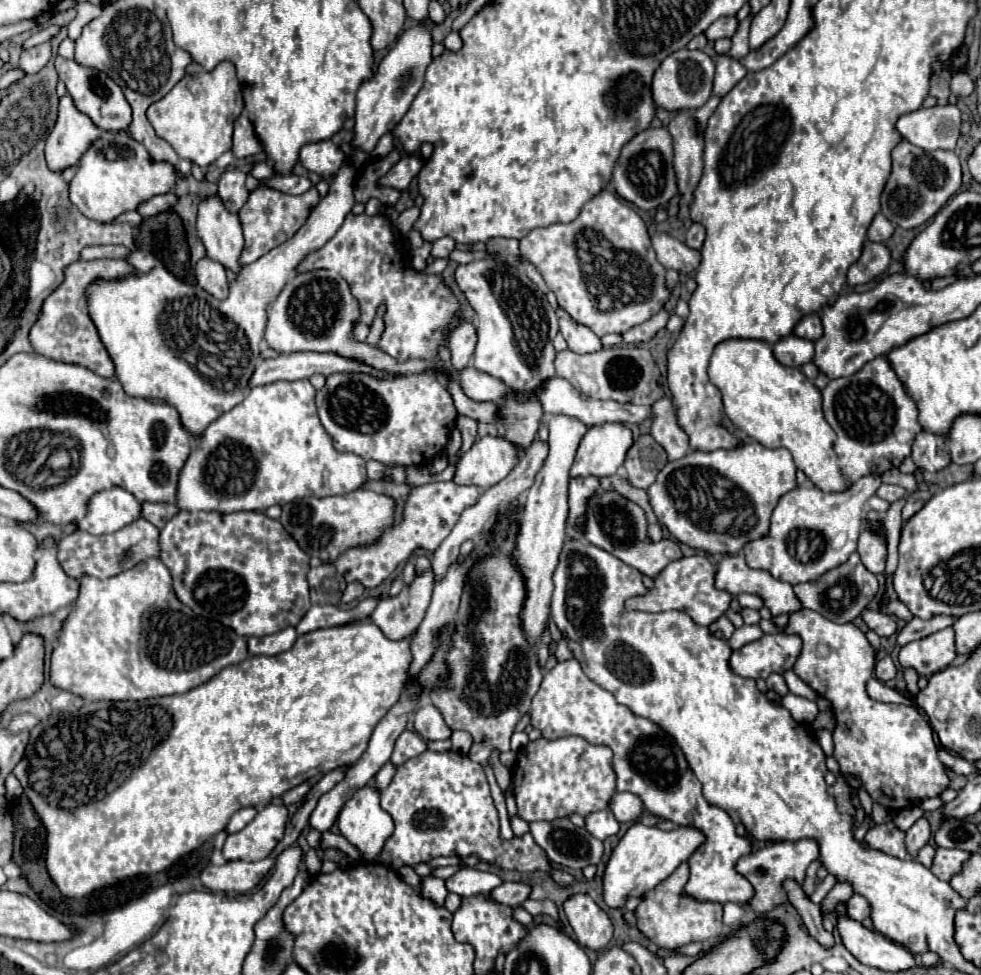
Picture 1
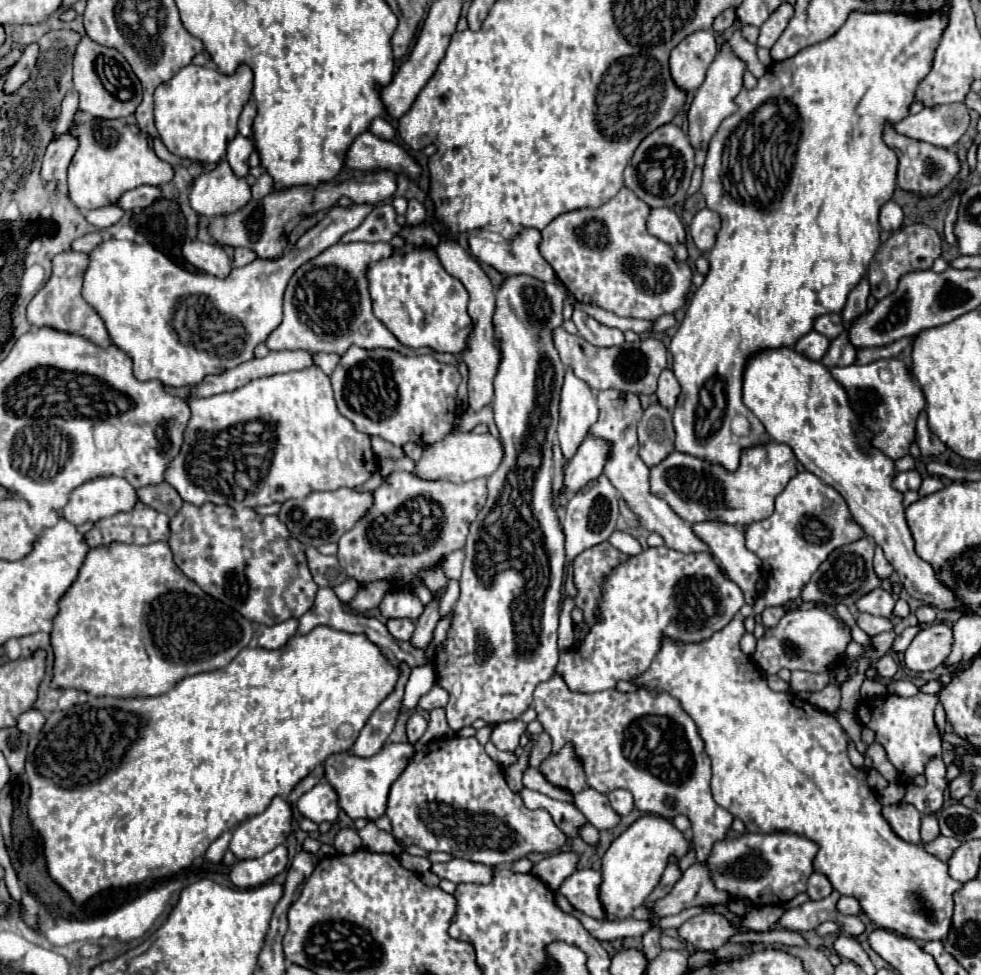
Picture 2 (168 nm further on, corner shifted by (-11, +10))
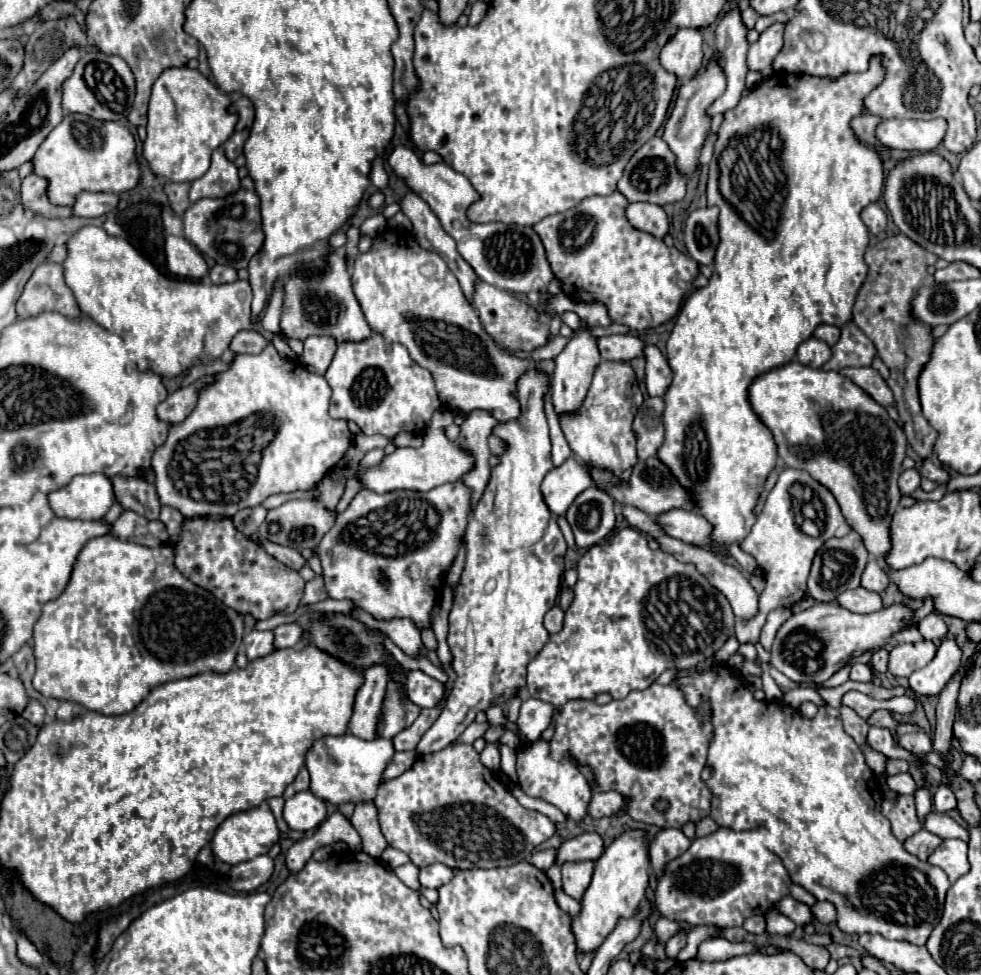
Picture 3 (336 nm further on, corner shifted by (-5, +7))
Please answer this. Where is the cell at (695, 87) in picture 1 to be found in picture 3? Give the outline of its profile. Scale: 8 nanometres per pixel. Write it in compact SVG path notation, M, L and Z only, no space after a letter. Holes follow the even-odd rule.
M682 28L662 48L660 64L680 80L690 80L702 68L704 38L700 30Z

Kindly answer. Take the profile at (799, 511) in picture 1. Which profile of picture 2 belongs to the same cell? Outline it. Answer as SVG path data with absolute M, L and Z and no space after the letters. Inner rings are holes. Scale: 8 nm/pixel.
M802 471L796 473L788 485L784 487L784 491L776 497L776 509L770 517L752 523L746 529L746 547L756 553L762 561L762 577L766 581L766 591L762 595L758 595L756 603L754 603L754 615L762 615L764 609L768 607L778 607L784 605L788 601L794 601L800 597L802 587L810 581L810 577L814 575L814 571L818 569L818 565L840 545L852 543L856 539L860 539L864 535L862 527L850 517L848 505L844 501L844 497L830 485L822 483L814 473L810 471Z

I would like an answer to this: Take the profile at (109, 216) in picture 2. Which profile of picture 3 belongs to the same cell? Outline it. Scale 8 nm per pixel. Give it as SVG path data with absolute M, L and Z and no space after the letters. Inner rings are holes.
M30 174L22 180L22 204L24 208L42 214L46 218L68 218L72 216L70 208L62 208L62 206L54 206L48 200L48 180L44 176L36 176Z

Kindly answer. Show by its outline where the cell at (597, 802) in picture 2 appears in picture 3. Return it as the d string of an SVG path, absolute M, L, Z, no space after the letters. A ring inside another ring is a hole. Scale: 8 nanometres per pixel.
M532 742L528 748L520 748L516 772L518 772L520 788L528 796L542 798L542 800L554 804L568 818L572 818L576 822L580 822L588 816L588 804L590 804L590 798L592 798L592 788L590 788L586 776L574 764L550 758L548 756L548 742Z

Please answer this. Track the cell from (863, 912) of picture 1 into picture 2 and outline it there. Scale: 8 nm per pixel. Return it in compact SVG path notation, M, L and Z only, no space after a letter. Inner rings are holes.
M840 897L836 907L838 907L838 911L842 915L858 915L860 913L860 905L858 905L858 901L854 897Z

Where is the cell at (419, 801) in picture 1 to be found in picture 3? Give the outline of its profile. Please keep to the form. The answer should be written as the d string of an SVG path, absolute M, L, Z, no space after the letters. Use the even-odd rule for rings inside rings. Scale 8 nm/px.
M472 722L450 746L446 746L444 750L440 750L440 752L432 752L432 754L422 754L422 756L418 756L418 760L414 762L414 766L412 768L408 768L404 774L400 774L398 778L392 778L392 780L386 780L380 788L378 788L378 796L374 798L374 806L378 808L378 820L380 820L380 830L382 830L382 834L386 836L386 840L388 840L388 844L390 846L394 846L396 850L402 850L402 852L406 852L408 856L410 856L410 860L416 864L416 866L430 866L430 864L436 864L436 862L442 862L442 864L446 864L446 866L450 866L450 868L454 868L454 870L472 870L472 868L486 868L486 870L490 870L490 868L500 868L500 866L512 866L512 864L518 864L518 862L524 862L532 852L534 852L534 848L536 846L540 846L542 842L546 842L548 838L552 838L554 836L554 832L556 832L556 824L554 822L550 822L544 814L540 814L540 812L534 812L534 810L526 810L512 794L510 794L510 790L496 778L496 772L492 772L492 770L488 770L482 762L480 762L480 756L478 756L478 752L474 750L474 740L476 738L482 738L484 736L484 732L488 730L488 724L484 722L484 724L478 724L478 722Z

